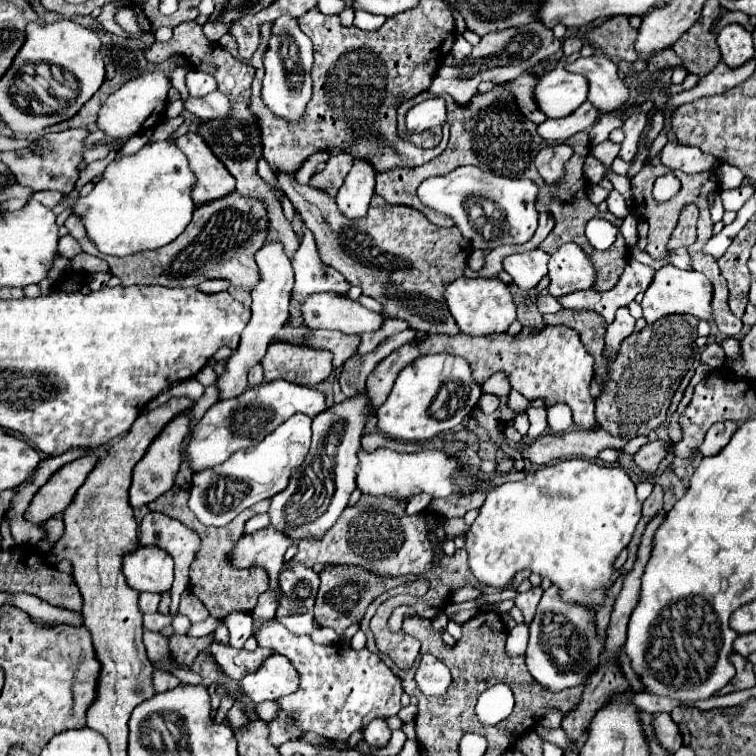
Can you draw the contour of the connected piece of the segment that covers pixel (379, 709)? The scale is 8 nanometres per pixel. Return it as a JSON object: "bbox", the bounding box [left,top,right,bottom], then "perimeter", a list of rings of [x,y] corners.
{"bbox":[253,622,401,748],"perimeter":[[[273,622],[261,630],[255,630],[253,636],[257,638],[257,644],[263,648],[271,648],[273,652],[285,656],[297,670],[299,674],[299,688],[293,694],[281,696],[277,700],[279,704],[279,712],[273,720],[267,722],[269,728],[269,742],[279,748],[281,744],[289,742],[289,740],[301,740],[301,736],[305,732],[317,732],[321,736],[327,738],[335,738],[335,740],[349,740],[349,736],[355,730],[363,730],[373,718],[391,718],[399,712],[401,708],[401,680],[379,660],[377,654],[369,652],[367,648],[363,650],[345,650],[341,644],[335,646],[321,646],[315,644],[311,640],[311,636],[295,636],[291,634],[283,624]]]}

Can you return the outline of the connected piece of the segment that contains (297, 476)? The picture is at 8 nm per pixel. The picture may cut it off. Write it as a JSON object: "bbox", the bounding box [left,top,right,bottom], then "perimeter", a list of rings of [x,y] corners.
{"bbox":[271,392,371,542],"perimeter":[[[365,392],[347,398],[345,402],[331,406],[327,412],[313,418],[311,450],[305,462],[293,472],[287,490],[271,498],[271,526],[287,532],[287,536],[291,536],[295,542],[299,542],[303,536],[323,536],[337,522],[339,514],[347,506],[349,494],[357,488],[355,470],[359,462],[359,436],[363,434],[367,412],[371,412],[369,400],[365,398]]]}

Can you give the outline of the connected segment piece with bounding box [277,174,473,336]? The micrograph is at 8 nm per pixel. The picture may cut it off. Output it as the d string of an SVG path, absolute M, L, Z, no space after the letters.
M277 174L279 188L291 198L293 206L301 212L301 218L305 226L313 232L321 260L339 270L343 276L347 276L347 282L353 286L359 286L365 296L375 298L385 306L385 314L391 318L401 318L409 322L409 328L425 334L447 334L455 336L459 334L459 328L449 314L449 308L443 300L443 292L447 284L463 276L463 270L467 266L467 258L471 254L471 242L461 236L459 228L441 228L431 224L427 218L423 218L421 212L415 212L407 206L393 206L387 204L381 196L373 196L369 212L365 218L359 220L349 220L343 218L341 212L337 210L335 200L327 200L323 192L315 192L309 186L301 186L295 182L295 174Z

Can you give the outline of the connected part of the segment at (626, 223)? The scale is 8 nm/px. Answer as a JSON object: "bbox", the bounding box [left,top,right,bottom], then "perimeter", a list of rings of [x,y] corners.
{"bbox":[619,213,637,247],"perimeter":[[[631,213],[622,221],[622,225],[619,230],[623,234],[629,247],[637,243],[637,220]]]}

